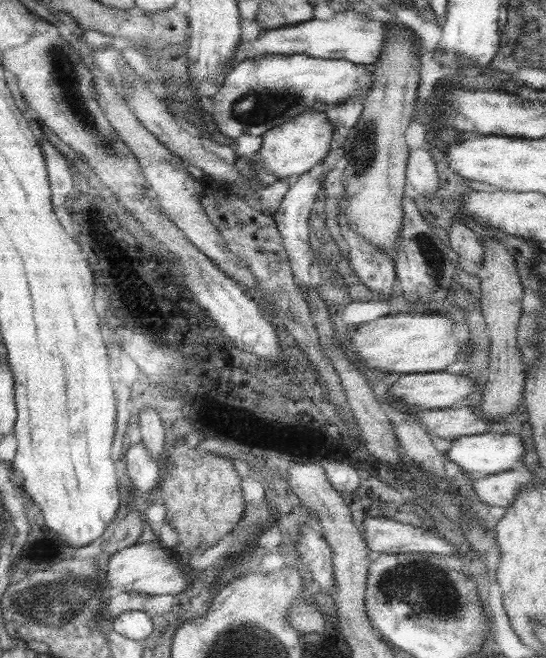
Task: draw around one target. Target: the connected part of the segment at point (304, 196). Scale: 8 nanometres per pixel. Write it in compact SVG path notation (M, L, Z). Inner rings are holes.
M305 173L299 177L289 181L287 192L280 200L279 206L274 210L273 216L276 229L281 237L281 245L285 249L287 255L287 262L293 275L293 282L299 287L309 287L310 275L309 268L315 260L315 254L309 248L309 232L308 232L308 216L313 206L317 192L322 190L322 181L320 182L319 176L317 178L310 178L310 175Z

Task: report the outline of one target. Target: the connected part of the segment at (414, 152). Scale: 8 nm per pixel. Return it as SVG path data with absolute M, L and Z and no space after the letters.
M424 146L408 149L405 166L405 182L417 196L430 199L437 190L437 170L431 153Z

